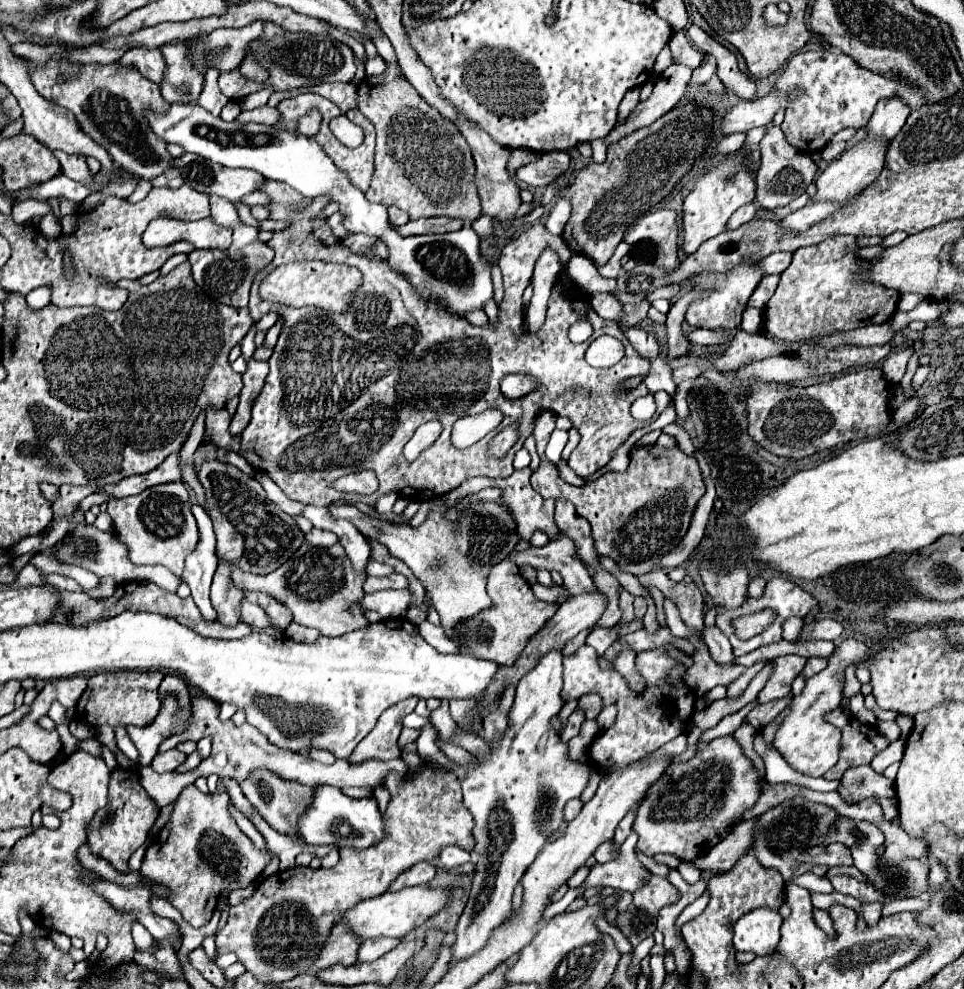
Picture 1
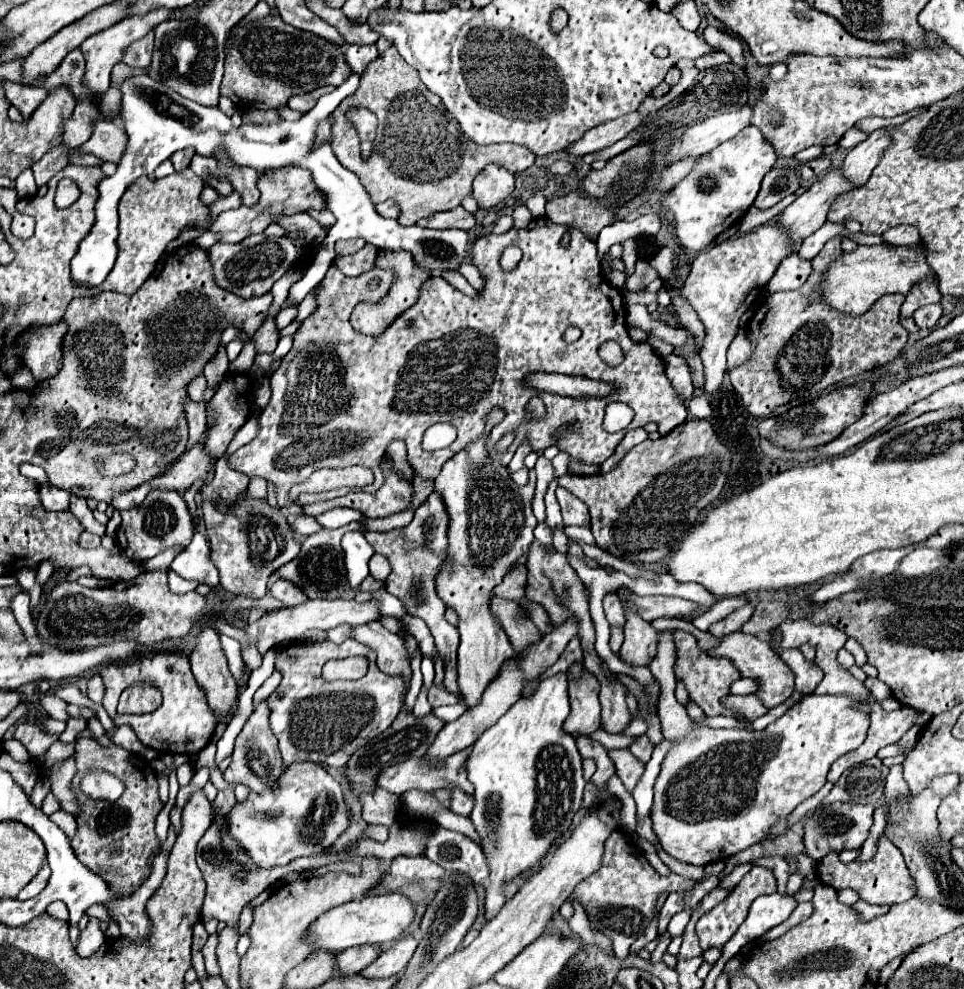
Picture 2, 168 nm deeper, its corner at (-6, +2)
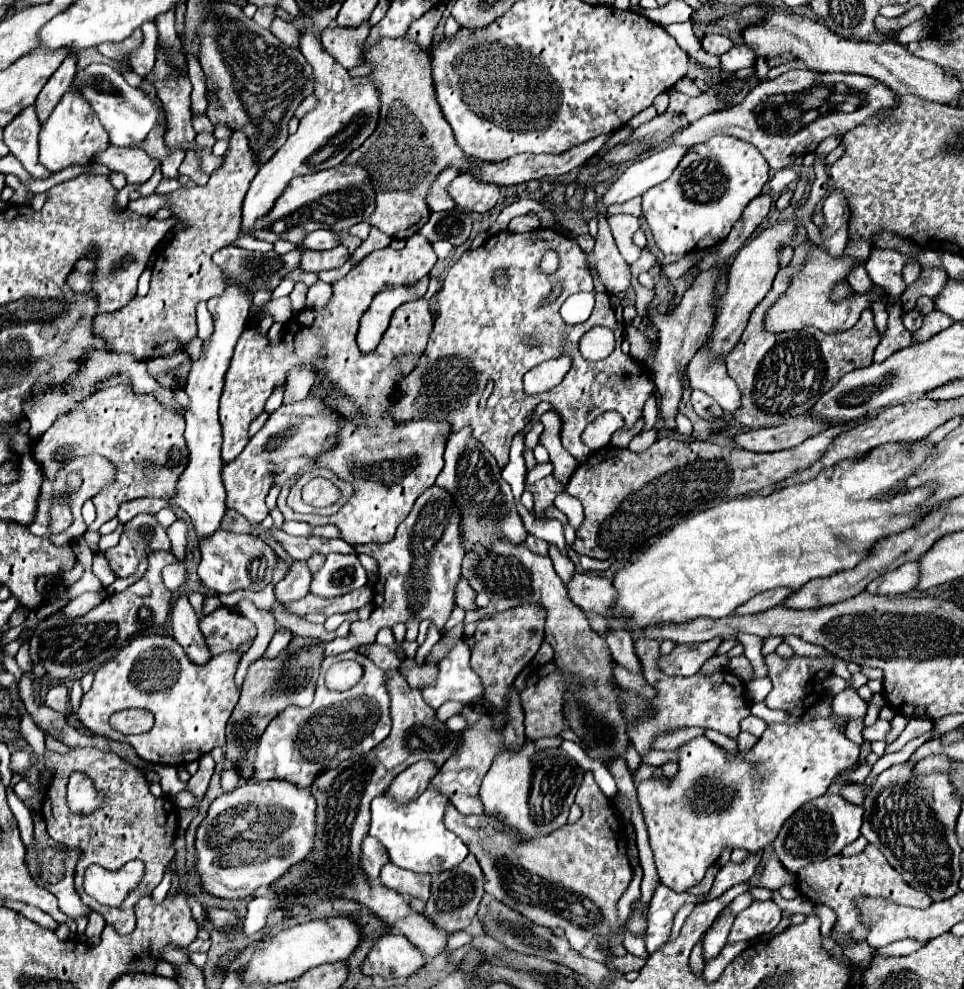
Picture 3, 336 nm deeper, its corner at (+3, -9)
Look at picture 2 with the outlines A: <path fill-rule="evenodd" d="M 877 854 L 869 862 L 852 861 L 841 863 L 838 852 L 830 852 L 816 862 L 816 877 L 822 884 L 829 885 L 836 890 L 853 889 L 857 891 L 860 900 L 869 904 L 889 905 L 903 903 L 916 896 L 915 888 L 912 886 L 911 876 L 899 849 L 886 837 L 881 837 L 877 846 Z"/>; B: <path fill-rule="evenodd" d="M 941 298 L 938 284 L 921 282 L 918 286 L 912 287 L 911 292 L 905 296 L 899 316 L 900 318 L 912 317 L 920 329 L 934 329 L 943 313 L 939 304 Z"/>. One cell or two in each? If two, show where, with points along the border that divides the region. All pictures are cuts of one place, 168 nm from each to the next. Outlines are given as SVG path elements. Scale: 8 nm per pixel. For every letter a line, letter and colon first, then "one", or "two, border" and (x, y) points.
A: one
B: two, border (938, 303), (924, 304), (912, 316)

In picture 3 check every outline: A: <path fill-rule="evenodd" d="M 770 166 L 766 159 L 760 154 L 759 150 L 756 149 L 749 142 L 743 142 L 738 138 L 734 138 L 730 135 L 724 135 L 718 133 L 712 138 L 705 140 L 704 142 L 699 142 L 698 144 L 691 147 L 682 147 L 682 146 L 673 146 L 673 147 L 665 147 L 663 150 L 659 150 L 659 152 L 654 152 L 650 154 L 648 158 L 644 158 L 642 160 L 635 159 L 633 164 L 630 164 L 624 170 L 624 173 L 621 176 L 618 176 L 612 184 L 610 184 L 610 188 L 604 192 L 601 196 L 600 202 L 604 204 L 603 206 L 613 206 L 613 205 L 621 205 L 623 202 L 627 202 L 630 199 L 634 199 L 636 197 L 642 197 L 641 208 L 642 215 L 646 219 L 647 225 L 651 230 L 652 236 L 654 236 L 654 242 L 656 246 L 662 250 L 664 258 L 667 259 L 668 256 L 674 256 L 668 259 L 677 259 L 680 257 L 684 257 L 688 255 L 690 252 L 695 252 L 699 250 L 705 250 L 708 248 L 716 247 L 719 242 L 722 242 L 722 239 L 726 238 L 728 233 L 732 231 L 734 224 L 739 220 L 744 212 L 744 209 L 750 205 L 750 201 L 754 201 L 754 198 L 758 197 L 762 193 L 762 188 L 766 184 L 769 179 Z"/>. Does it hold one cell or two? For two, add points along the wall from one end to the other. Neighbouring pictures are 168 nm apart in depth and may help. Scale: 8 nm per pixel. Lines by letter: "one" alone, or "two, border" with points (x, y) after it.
A: two, border (690, 147), (671, 173), (660, 183), (650, 187), (642, 196)

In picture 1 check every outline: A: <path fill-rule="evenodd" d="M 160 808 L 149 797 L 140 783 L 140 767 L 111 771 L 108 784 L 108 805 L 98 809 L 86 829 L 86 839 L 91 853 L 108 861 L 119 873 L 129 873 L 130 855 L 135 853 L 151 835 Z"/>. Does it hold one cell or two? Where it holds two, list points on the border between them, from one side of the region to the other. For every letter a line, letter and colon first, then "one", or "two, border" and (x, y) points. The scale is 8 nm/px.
A: one

